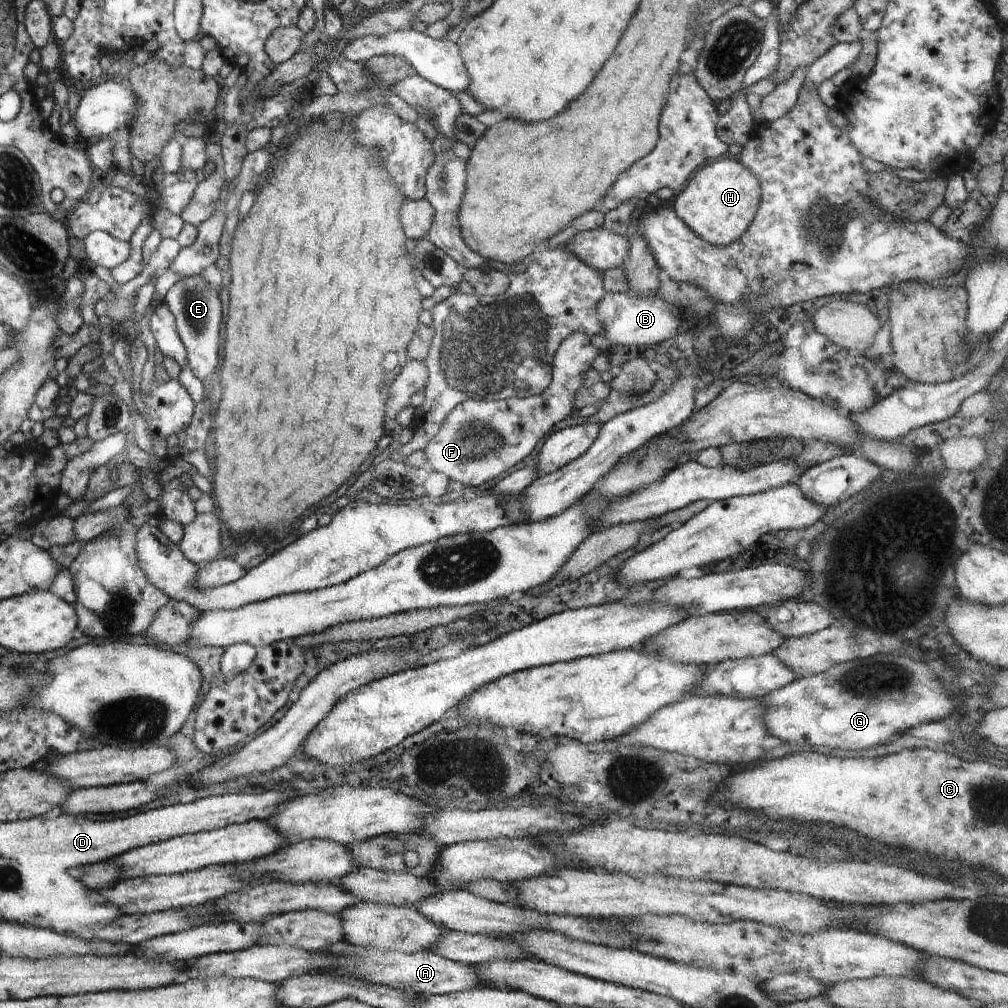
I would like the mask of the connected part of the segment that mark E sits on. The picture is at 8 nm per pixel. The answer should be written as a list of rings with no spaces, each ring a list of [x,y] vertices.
[[[200,275],[185,277],[168,290],[164,300],[174,315],[177,333],[187,350],[187,364],[200,380],[212,378],[218,366],[218,340],[222,311],[219,295],[210,290]]]

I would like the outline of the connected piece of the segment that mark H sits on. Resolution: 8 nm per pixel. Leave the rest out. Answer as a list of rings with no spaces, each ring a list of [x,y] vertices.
[[[716,159],[694,172],[675,197],[675,213],[694,234],[710,244],[726,246],[740,239],[754,220],[761,203],[761,186],[756,175],[740,161]]]

